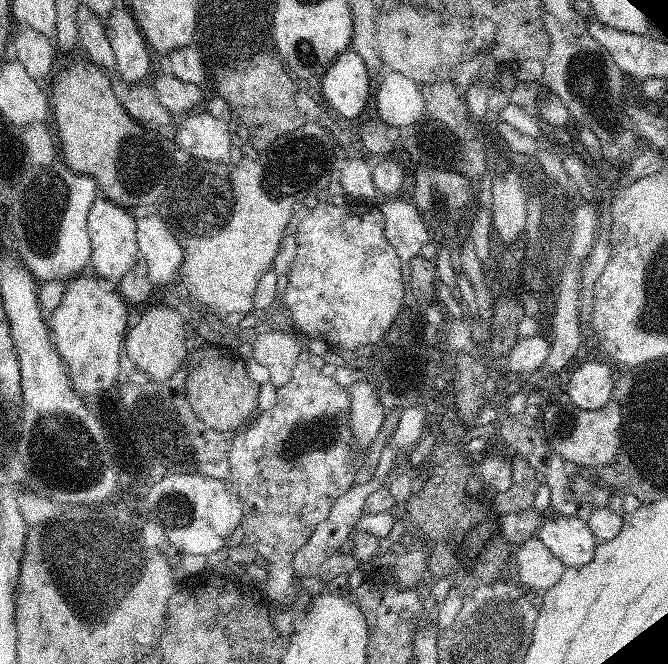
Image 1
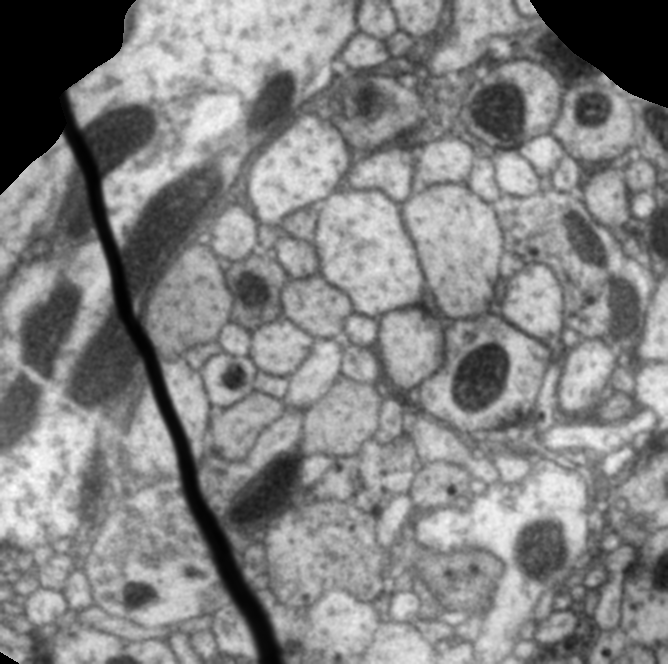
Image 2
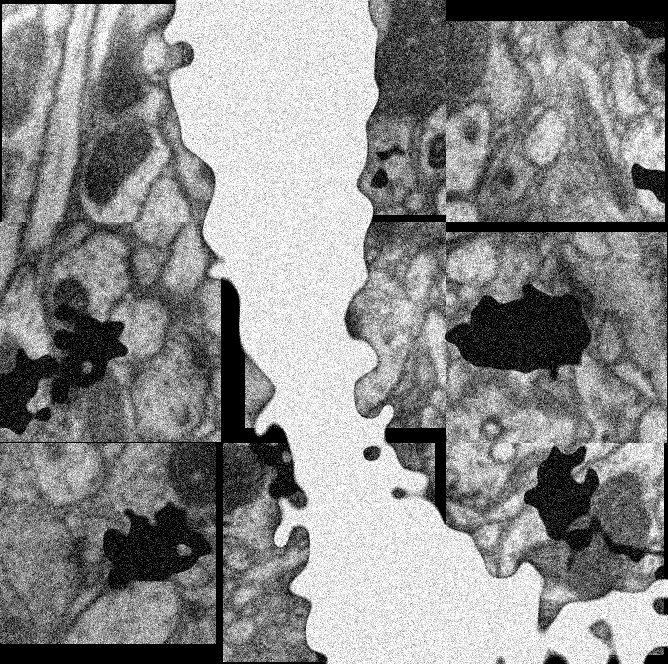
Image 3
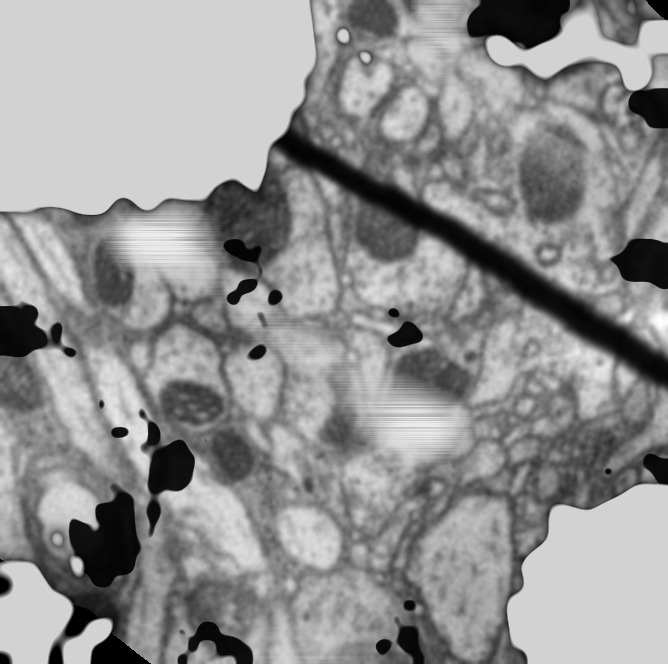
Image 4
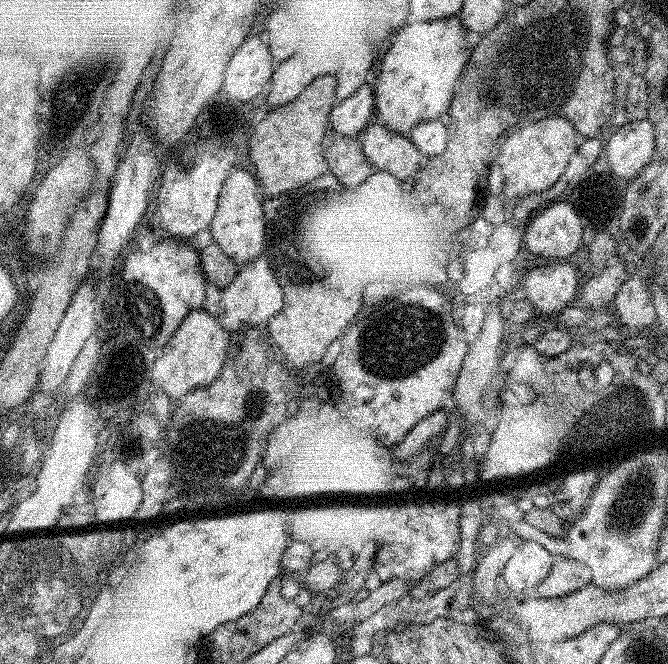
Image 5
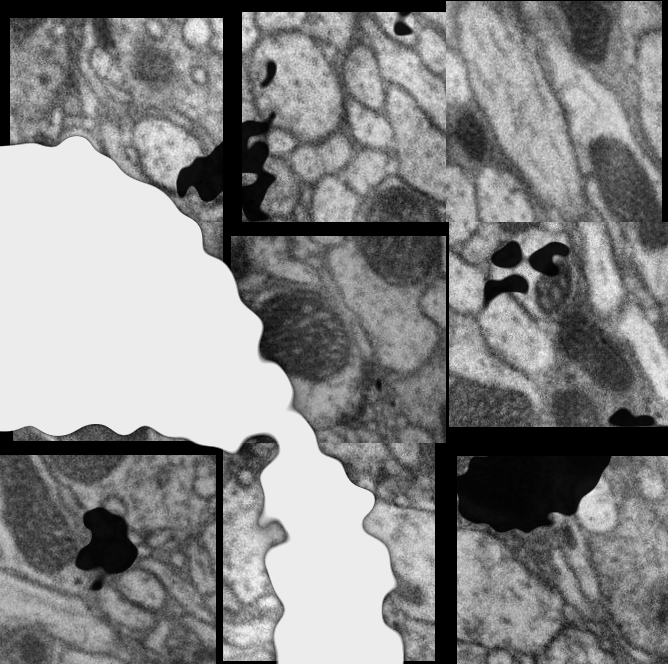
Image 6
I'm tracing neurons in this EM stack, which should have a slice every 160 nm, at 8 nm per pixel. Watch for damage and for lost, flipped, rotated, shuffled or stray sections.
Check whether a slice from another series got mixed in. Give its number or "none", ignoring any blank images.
2

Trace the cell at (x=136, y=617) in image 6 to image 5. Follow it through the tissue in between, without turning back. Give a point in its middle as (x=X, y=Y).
(x=567, y=576)

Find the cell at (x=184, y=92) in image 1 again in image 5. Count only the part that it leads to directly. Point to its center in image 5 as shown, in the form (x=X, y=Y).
(x=388, y=151)

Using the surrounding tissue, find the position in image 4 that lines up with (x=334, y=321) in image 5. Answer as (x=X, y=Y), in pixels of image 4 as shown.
(x=322, y=267)

